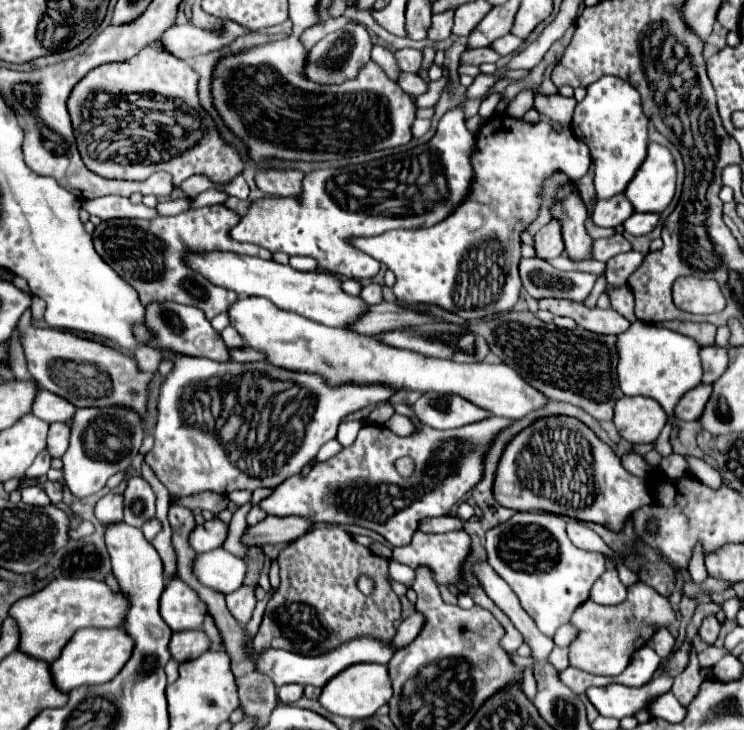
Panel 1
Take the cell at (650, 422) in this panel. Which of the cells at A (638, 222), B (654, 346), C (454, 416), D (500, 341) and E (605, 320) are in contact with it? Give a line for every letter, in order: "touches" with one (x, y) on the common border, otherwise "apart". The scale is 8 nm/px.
A: apart
B: touches (659, 404)
C: apart
D: touches (614, 406)
E: apart

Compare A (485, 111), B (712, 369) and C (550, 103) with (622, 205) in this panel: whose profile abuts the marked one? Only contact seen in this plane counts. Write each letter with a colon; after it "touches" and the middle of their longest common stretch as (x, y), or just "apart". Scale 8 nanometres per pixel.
A: apart
B: apart
C: apart

